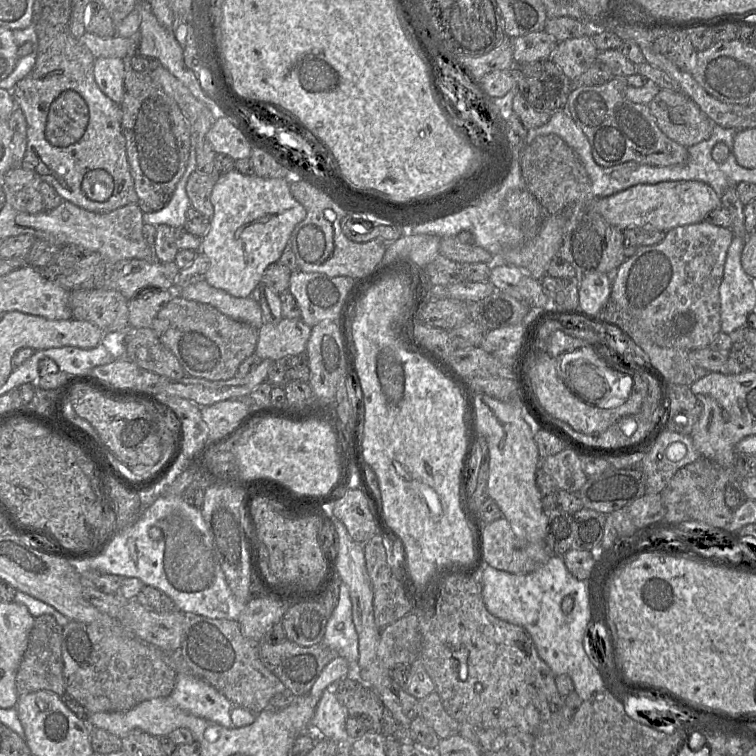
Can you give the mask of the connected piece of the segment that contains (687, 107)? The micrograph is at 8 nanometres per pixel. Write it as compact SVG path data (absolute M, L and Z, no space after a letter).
M661 89L648 107L659 129L686 148L707 140L716 125L681 91Z

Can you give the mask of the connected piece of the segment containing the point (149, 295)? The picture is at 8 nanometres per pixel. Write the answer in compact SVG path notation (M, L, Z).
M173 290L143 291L128 301L129 326L151 328L157 313L173 298Z

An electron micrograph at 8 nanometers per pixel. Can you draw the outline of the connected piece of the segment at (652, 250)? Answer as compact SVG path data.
M707 221L667 231L660 243L640 247L611 275L610 300L631 315L639 328L661 347L683 350L708 347L721 331L719 289L733 238L730 228Z

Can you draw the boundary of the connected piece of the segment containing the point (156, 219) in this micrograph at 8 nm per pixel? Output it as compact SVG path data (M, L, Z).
M190 149L190 157L187 168L178 182L174 194L169 203L160 211L144 213L143 221L145 224L168 225L173 229L181 229L186 221L186 214L190 208L186 186L190 175L196 171L195 152Z

